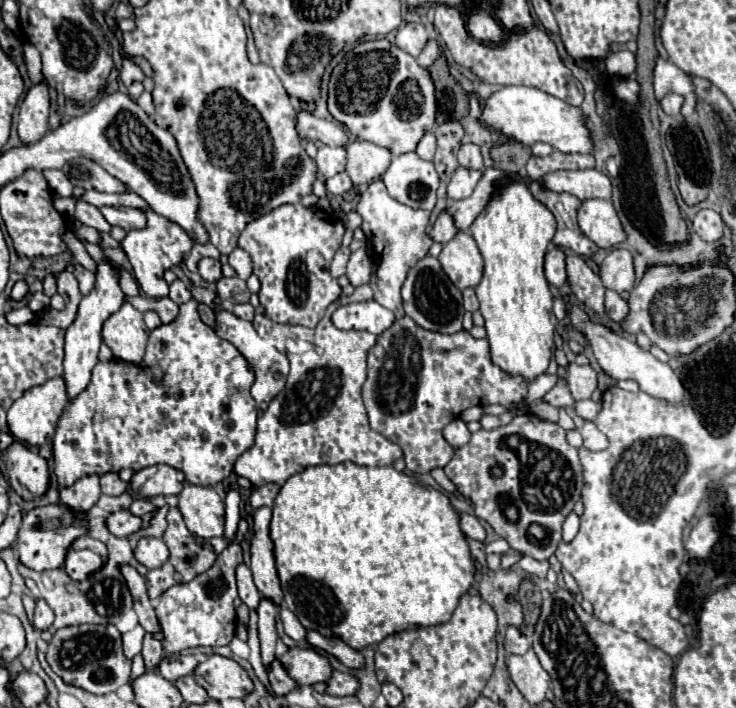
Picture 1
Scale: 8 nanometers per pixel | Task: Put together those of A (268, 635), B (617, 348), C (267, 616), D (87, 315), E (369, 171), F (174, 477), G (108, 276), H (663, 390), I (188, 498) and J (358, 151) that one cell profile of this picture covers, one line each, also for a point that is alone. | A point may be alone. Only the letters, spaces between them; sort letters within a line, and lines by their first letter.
A C
B H
D G
E J
F
I

